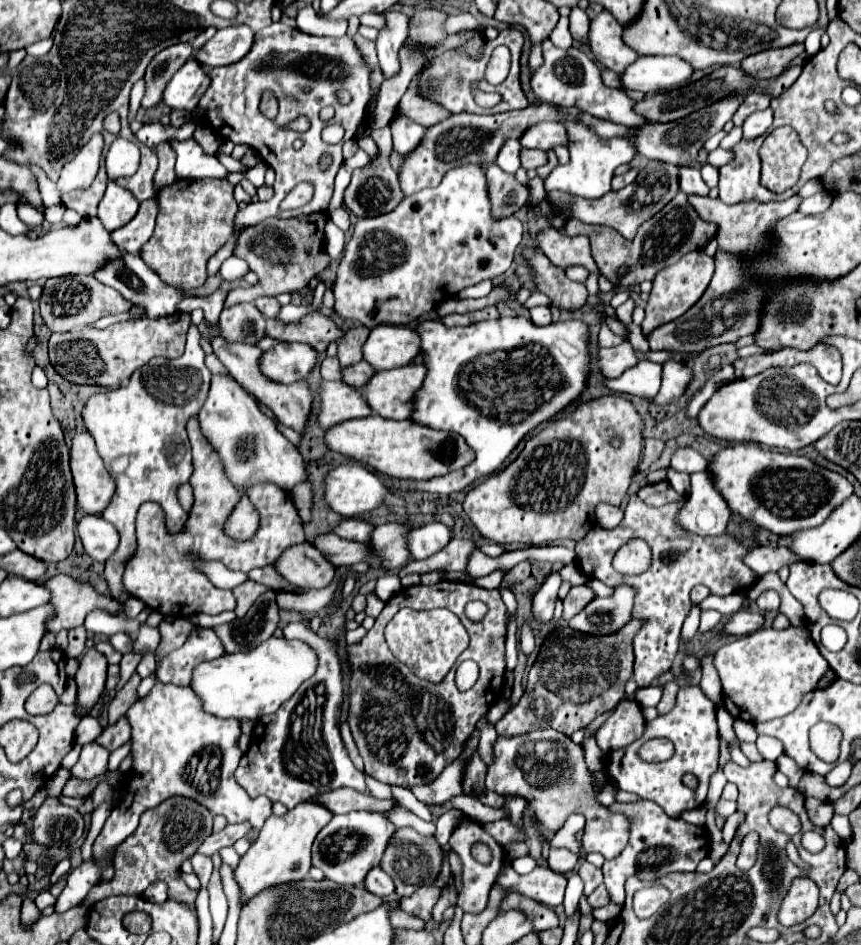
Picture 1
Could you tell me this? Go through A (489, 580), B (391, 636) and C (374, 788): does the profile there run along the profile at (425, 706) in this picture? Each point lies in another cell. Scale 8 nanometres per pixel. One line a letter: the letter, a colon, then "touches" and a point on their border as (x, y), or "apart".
A: touches (484, 588)
B: touches (408, 666)
C: touches (378, 780)

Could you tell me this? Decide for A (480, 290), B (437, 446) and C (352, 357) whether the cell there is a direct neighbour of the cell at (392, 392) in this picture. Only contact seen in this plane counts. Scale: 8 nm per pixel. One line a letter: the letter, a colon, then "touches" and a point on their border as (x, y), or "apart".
A: apart
B: touches (389, 418)
C: apart

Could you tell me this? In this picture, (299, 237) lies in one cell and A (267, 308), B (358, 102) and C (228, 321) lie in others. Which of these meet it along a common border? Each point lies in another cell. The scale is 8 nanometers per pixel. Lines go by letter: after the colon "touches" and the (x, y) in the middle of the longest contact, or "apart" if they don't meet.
A: touches (263, 295)
B: touches (269, 218)
C: touches (238, 302)

